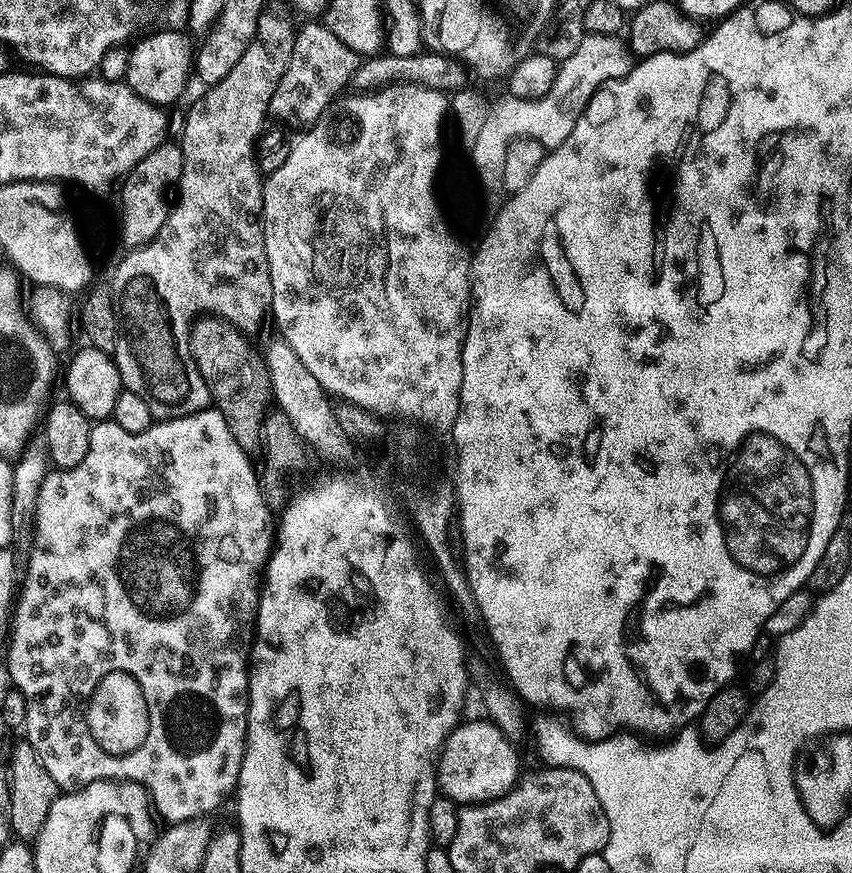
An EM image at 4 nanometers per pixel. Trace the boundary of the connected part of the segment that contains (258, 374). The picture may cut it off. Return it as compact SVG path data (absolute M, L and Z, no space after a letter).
M204 314L192 321L190 354L206 382L211 403L216 411L222 414L222 418L226 418L226 426L230 426L230 434L234 434L238 446L242 446L246 450L252 450L260 443L260 430L272 400L272 387L270 386L268 371L264 365L263 355L257 349L255 352L248 340L251 339L241 332L235 324L228 323L222 316Z

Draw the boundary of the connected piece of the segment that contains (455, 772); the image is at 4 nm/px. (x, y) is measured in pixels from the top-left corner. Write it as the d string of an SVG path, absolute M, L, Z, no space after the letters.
M488 718L457 724L444 744L437 765L436 783L439 791L457 804L467 806L498 800L516 787L522 776L520 756L507 738L506 732Z

